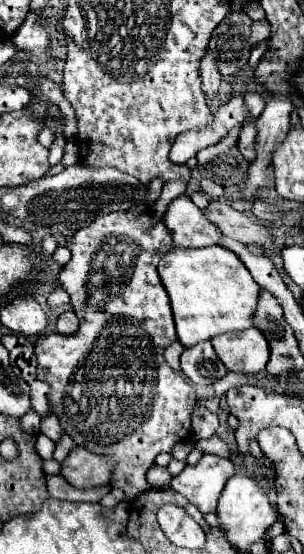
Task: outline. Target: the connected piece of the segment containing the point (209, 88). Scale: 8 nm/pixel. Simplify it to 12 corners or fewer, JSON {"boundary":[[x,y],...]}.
{"boundary":[[212,51],[200,61],[202,91],[216,99],[222,75],[216,69]]}

